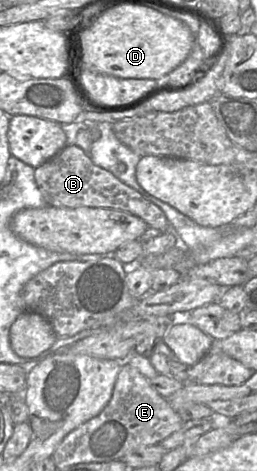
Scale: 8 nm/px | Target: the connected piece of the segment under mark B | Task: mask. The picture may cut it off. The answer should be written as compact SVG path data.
M75 144L66 145L56 156L35 168L34 178L47 205L60 208L92 207L121 210L143 219L149 227L175 235L174 227L158 206L109 171L95 165L85 151Z

